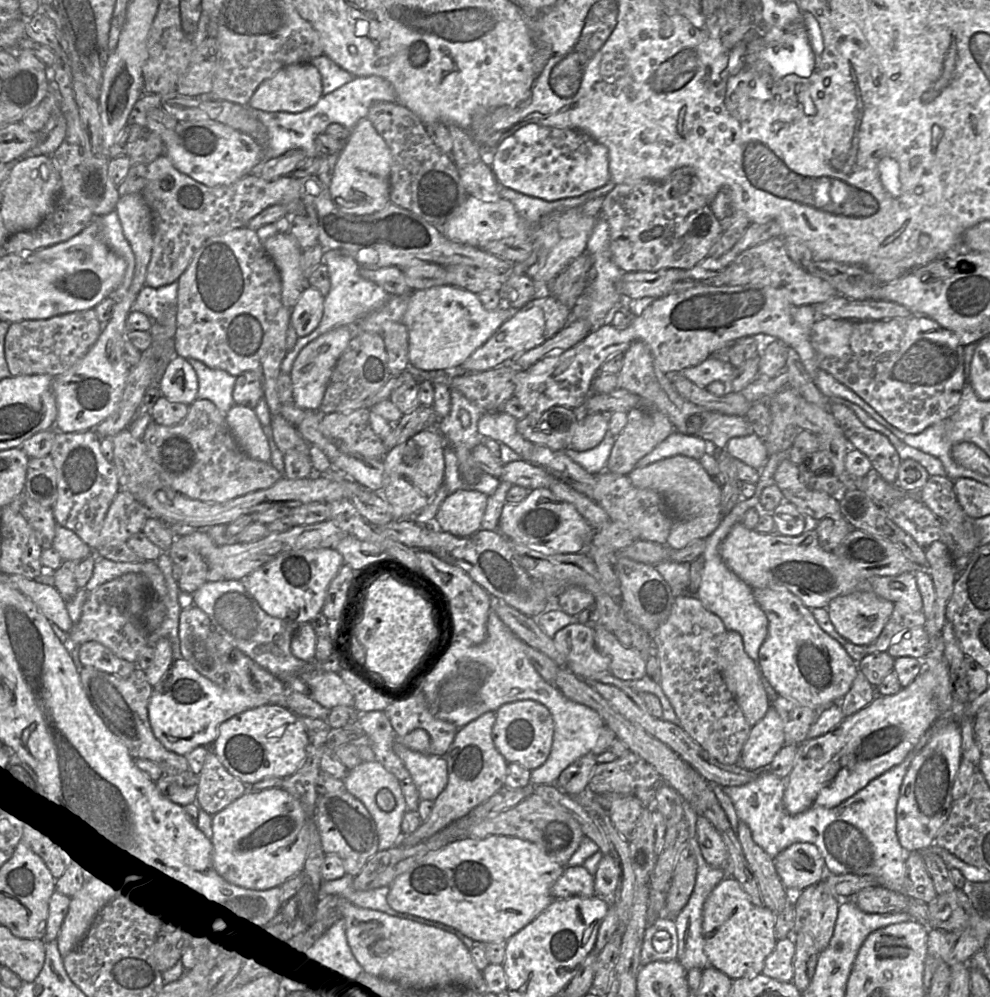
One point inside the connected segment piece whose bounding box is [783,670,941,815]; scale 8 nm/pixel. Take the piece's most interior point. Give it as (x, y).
(829, 769)

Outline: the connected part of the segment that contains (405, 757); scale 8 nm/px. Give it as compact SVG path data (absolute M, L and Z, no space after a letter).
M396 741L394 752L410 773L420 800L434 801L448 782L448 766L445 756L422 754Z

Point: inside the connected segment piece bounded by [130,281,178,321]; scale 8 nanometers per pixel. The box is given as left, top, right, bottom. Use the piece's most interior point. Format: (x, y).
(151, 301)

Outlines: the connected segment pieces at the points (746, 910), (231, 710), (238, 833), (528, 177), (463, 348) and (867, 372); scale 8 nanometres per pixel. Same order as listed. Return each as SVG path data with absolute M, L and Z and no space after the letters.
M726 876L703 906L704 952L710 965L731 980L762 973L765 960L777 943L774 925L775 914L765 906L755 906L735 878Z
M183 658L175 660L154 686L148 716L156 738L169 751L186 755L198 746L211 747L220 725L228 719L252 708L276 704L284 706L300 717L327 720L331 709L317 703L307 692L289 691L288 695L246 693L241 689L225 689L201 675Z
M282 788L248 791L212 816L212 860L215 871L238 887L264 891L279 888L288 879L302 874L308 850L308 827L305 812L291 794Z
M526 123L493 149L491 168L499 182L522 194L546 201L577 197L610 181L608 149L587 133Z
M452 285L415 290L402 319L409 335L409 362L421 370L459 369L518 310L499 306L486 310L478 294Z
M912 314L892 320L819 318L810 341L817 366L852 390L891 425L906 434L919 434L950 417L957 409L964 386L964 345L958 336L934 320Z

